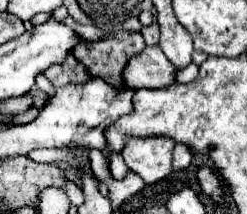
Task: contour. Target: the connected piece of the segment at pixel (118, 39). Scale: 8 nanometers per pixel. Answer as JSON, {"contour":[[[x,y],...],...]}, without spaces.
{"contour":[[[114,31],[108,33],[108,39],[94,41],[90,47],[78,45],[74,57],[88,69],[90,77],[102,77],[104,81],[110,81],[110,85],[126,85],[122,81],[122,69],[126,61],[142,53],[144,47],[140,33]]]}

